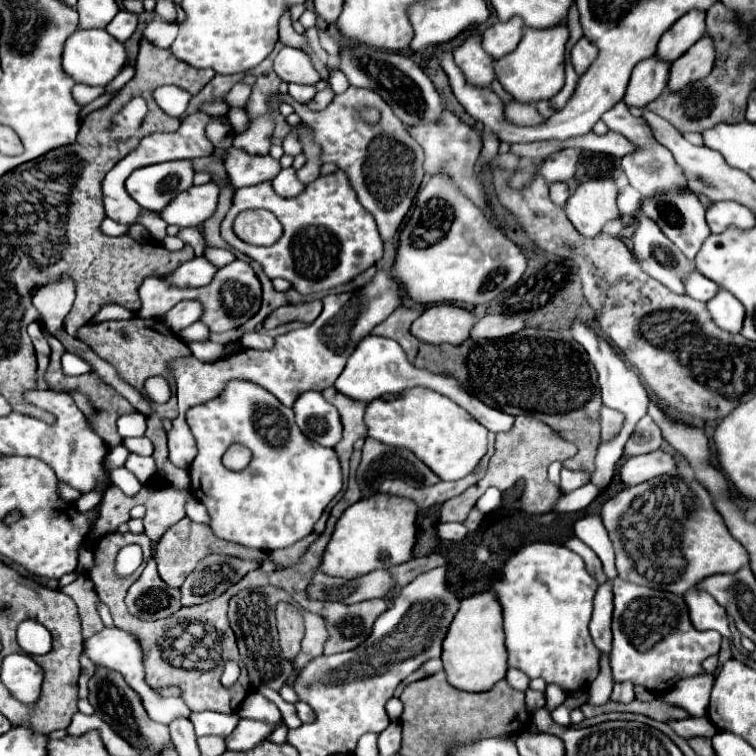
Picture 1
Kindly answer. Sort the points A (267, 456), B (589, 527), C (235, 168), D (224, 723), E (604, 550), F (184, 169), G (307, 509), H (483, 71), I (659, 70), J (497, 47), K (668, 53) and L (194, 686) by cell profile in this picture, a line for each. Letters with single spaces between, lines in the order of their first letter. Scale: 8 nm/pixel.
A G
B E
C
D
F
H
I
J
K
L

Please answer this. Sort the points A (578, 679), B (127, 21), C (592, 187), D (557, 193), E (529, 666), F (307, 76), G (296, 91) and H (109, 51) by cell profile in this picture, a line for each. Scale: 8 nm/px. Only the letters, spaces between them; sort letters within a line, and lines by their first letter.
A E
B
C
D
F
G
H

